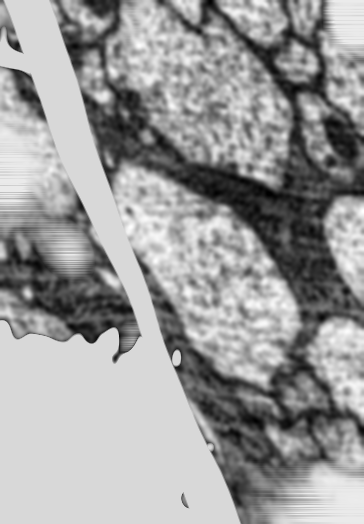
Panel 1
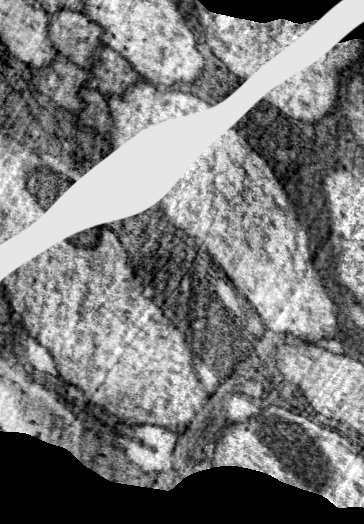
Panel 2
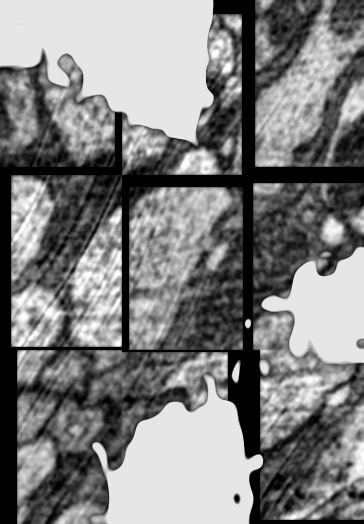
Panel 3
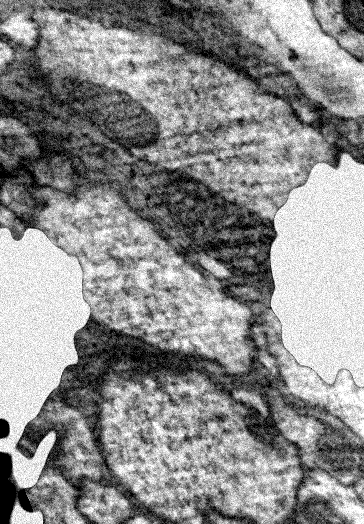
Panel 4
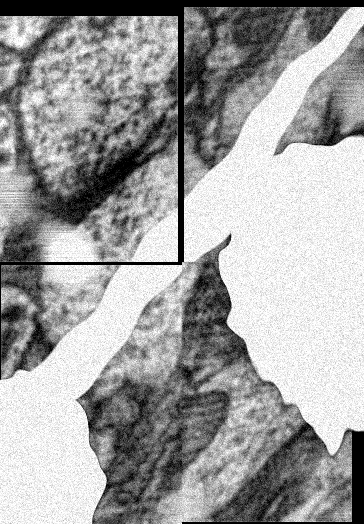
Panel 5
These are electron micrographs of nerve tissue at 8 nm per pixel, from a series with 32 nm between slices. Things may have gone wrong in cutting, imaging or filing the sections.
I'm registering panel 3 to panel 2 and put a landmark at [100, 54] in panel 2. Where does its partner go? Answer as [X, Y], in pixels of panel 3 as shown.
[48, 382]

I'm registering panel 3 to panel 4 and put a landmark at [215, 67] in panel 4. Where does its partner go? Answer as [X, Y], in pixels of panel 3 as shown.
[289, 429]

